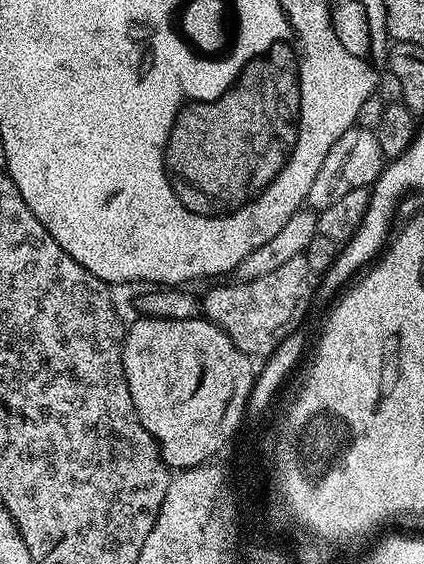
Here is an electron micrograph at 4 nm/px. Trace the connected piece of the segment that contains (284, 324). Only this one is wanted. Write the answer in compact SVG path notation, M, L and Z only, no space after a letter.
M305 254L292 257L288 265L280 265L276 273L268 273L268 277L256 277L256 281L247 283L230 283L228 287L214 287L202 299L202 311L211 323L217 323L224 333L242 352L251 357L267 357L277 346L294 331L303 326L302 318L310 311L310 298L316 295L316 283L312 272L308 269Z

